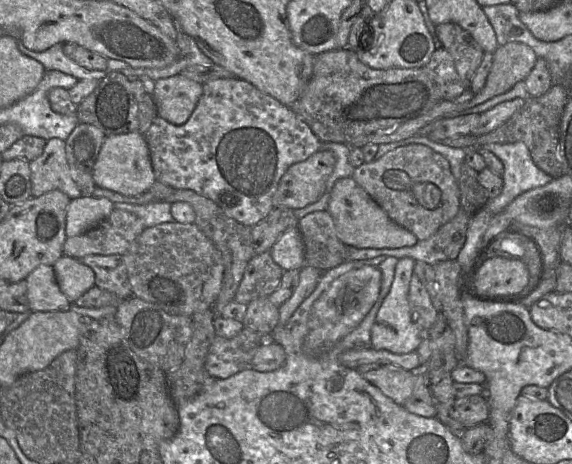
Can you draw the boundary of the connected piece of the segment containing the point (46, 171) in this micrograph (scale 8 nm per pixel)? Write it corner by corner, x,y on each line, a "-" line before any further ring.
47,140
43,153
30,161
29,167
31,197
39,197
55,189
65,193
71,200
82,196
71,176
63,140

